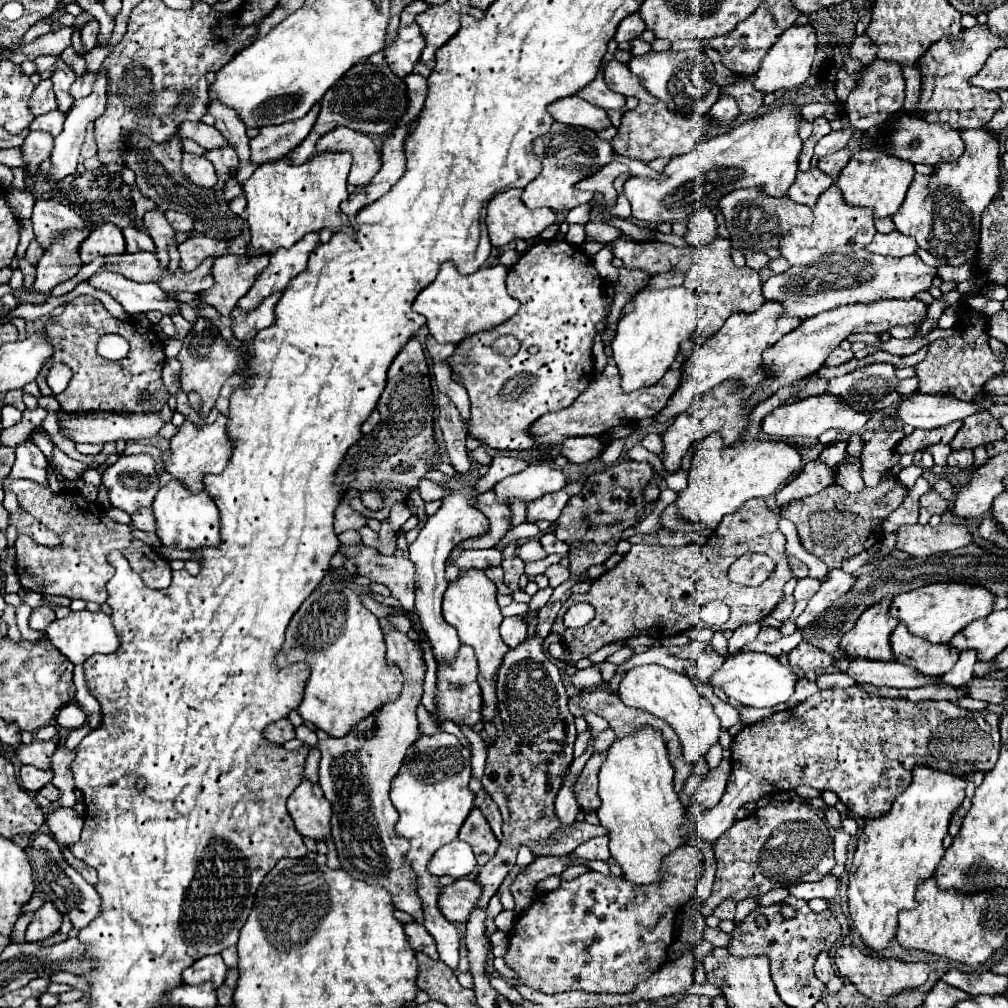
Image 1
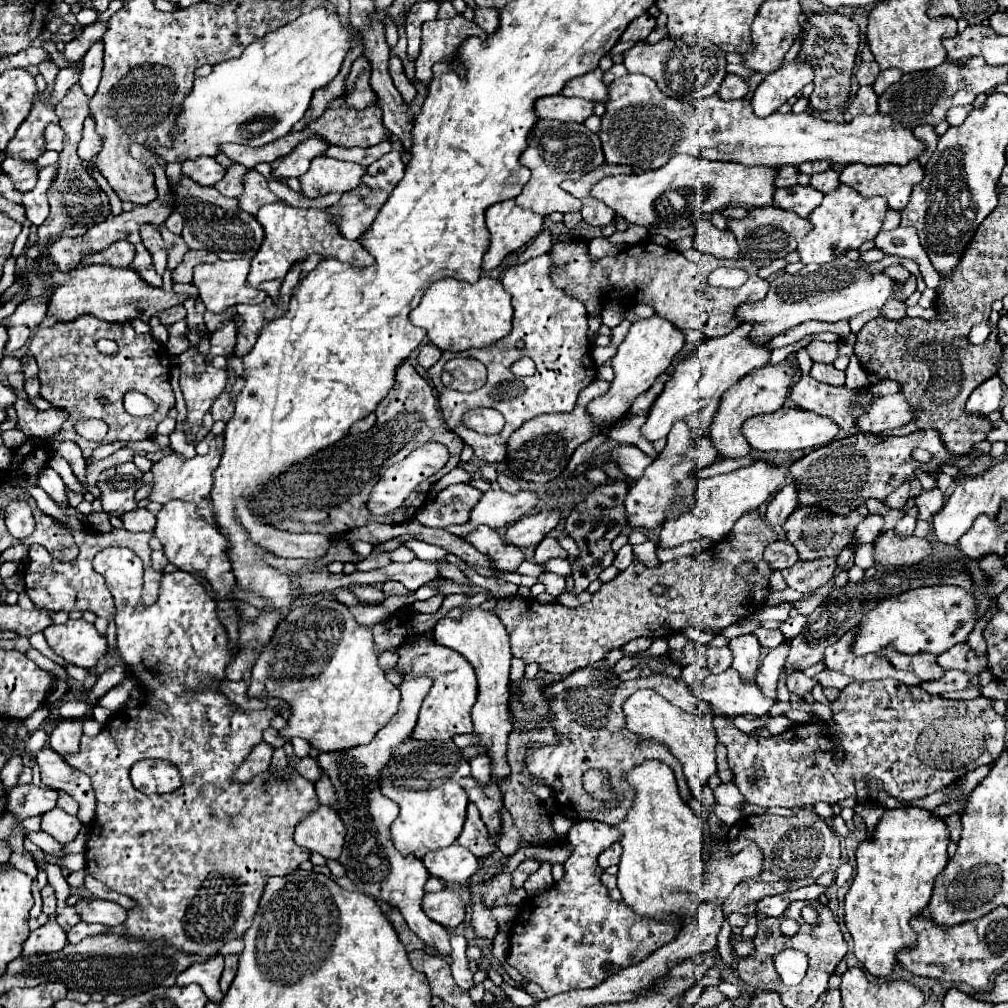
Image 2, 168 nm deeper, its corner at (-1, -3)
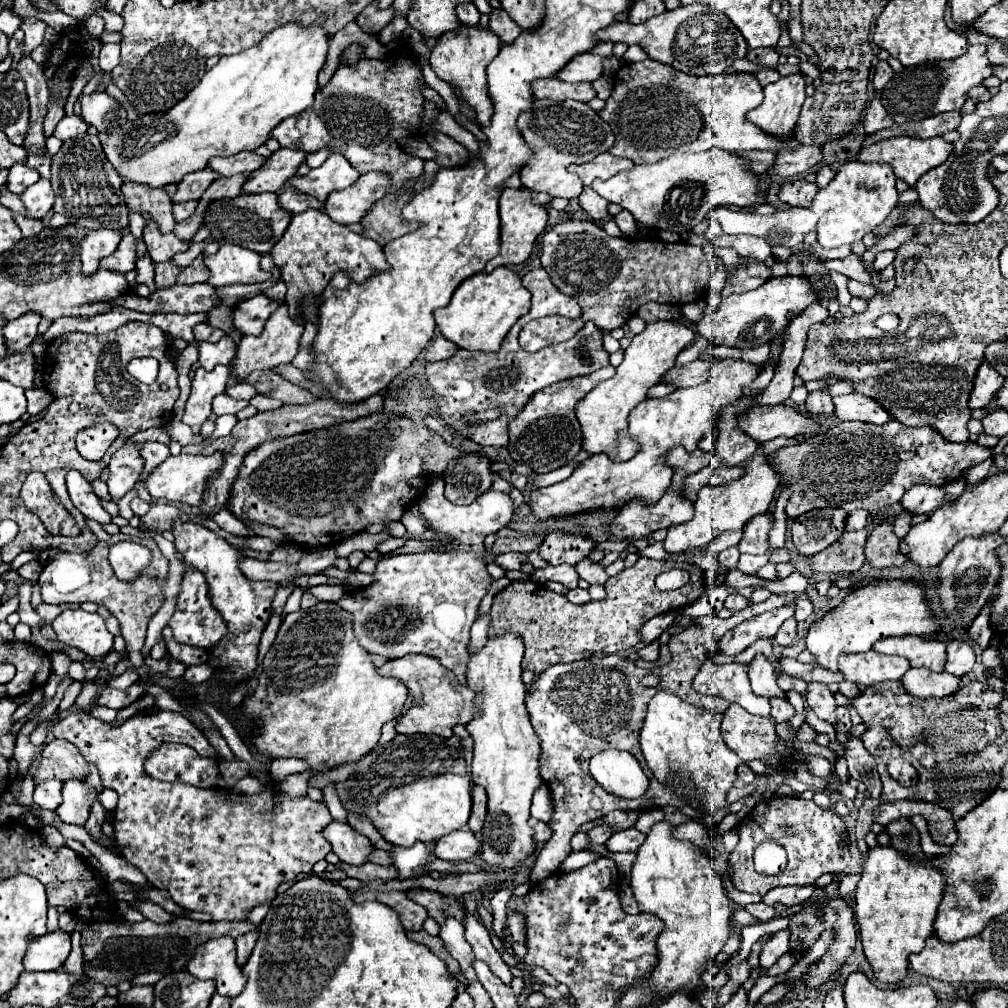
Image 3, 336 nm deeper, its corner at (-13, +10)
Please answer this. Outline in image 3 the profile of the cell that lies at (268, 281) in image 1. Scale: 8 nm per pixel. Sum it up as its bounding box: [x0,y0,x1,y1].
[232,304,304,382]

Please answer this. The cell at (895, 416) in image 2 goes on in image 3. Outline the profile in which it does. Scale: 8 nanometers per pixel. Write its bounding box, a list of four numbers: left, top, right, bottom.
[834,394,890,424]

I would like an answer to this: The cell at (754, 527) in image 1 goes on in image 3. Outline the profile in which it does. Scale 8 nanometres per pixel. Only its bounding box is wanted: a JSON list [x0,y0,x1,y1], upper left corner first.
[488,556,706,674]

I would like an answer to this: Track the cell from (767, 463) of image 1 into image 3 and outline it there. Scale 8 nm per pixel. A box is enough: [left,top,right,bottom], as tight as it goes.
[664,454,780,552]

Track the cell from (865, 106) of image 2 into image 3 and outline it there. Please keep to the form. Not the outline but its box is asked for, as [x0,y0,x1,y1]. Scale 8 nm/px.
[864,98,894,134]

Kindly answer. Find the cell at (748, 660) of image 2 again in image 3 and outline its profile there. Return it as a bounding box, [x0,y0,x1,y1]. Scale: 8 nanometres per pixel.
[748,654,786,698]

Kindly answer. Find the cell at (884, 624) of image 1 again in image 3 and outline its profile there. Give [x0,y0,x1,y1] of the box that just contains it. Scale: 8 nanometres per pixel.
[838,650,910,686]

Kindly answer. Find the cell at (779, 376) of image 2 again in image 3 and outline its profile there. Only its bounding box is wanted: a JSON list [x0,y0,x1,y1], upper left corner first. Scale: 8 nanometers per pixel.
[716,398,758,466]

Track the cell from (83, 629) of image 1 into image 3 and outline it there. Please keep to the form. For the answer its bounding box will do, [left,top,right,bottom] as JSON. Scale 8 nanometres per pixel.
[50,610,114,658]

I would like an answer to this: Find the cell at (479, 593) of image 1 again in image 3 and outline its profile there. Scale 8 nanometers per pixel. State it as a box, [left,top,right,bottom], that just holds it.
[466,634,542,872]

